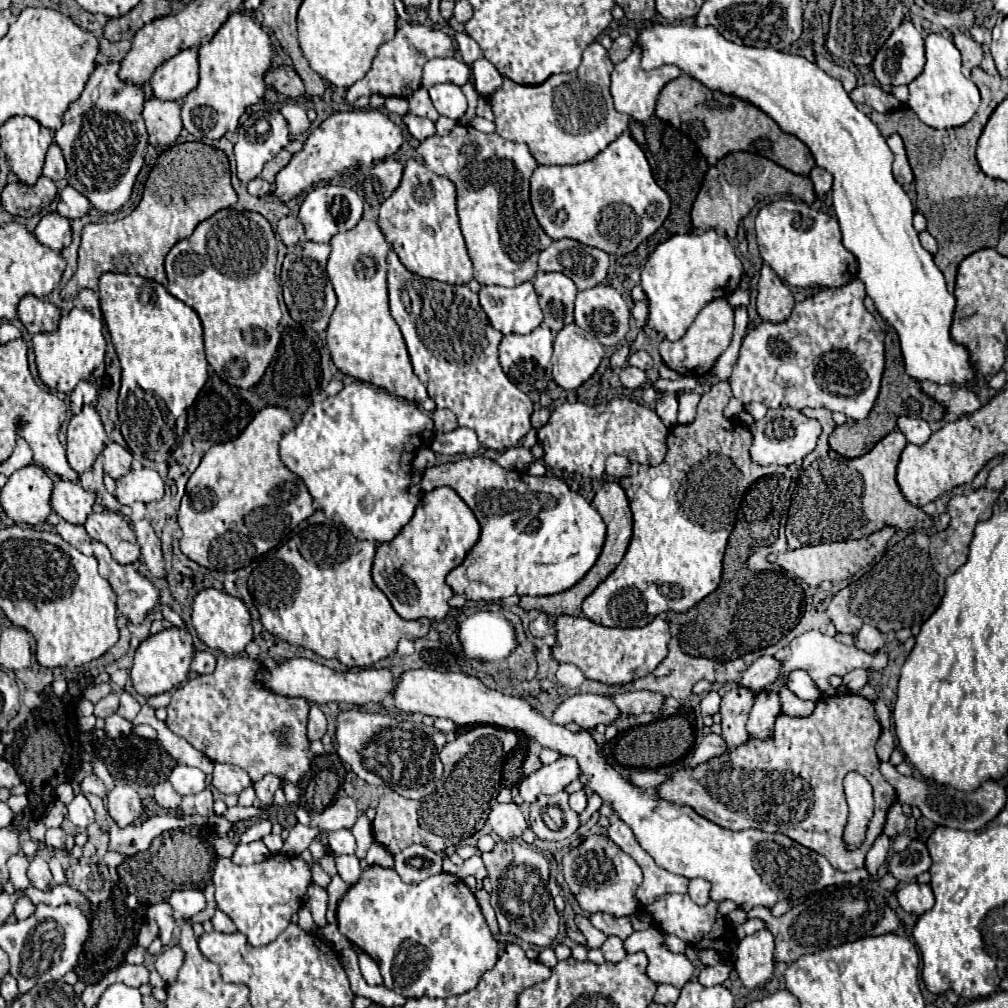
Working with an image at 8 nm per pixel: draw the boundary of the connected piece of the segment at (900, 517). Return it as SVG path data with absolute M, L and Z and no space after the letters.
M802 410L804 414L820 420L822 434L818 446L804 458L796 488L792 492L792 506L788 510L786 538L788 548L812 546L822 542L838 542L850 538L864 538L884 526L900 530L926 530L932 526L932 518L918 506L912 506L896 482L896 468L900 454L908 440L900 430L882 438L868 454L860 458L844 458L828 446L828 436L834 430L830 410Z

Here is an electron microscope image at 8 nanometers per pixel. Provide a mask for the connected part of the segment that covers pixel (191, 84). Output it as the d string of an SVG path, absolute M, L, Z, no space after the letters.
M186 48L152 74L152 92L160 100L180 100L198 84L198 50Z

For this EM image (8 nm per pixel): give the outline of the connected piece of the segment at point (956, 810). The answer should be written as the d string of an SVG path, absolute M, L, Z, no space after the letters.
M882 762L880 772L894 786L900 804L916 806L924 818L932 820L938 826L950 826L950 828L958 828L958 830L980 830L1006 804L1006 790L1002 786L998 786L994 780L982 782L974 792L962 792L962 790L956 790L952 786L942 786L930 778L902 776L902 774L898 774L898 770L890 762Z

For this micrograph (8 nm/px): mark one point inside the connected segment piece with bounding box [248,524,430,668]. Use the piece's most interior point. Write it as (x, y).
(321, 596)

